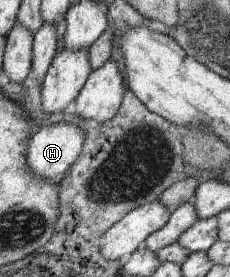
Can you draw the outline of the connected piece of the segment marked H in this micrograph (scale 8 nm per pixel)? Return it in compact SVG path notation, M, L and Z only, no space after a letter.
M63 121L34 131L27 143L27 169L43 179L61 179L81 155L85 137L87 131Z

